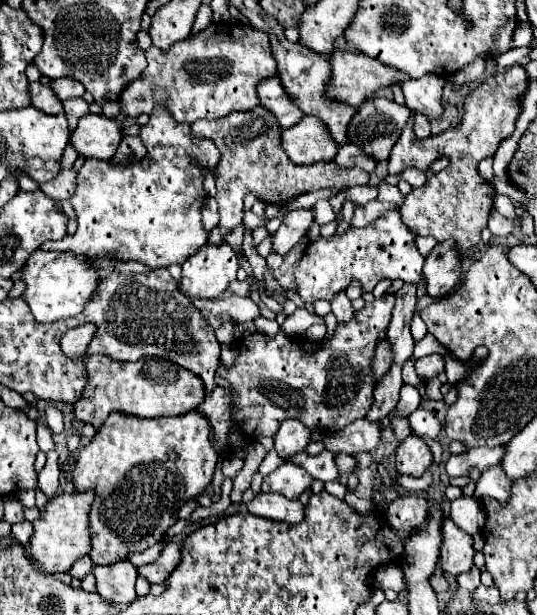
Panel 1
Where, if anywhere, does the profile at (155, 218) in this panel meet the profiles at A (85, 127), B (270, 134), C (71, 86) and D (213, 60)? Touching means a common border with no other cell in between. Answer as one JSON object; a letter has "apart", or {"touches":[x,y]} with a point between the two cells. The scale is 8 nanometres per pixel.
{"A":{"touches":[97,158]},"B":{"touches":[210,141]},"C":"apart","D":{"touches":[170,115]}}

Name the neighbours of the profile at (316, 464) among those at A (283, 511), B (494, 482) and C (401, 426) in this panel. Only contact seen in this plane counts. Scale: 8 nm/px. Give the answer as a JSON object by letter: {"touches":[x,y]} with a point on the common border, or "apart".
{"A":"apart","B":"apart","C":"apart"}

